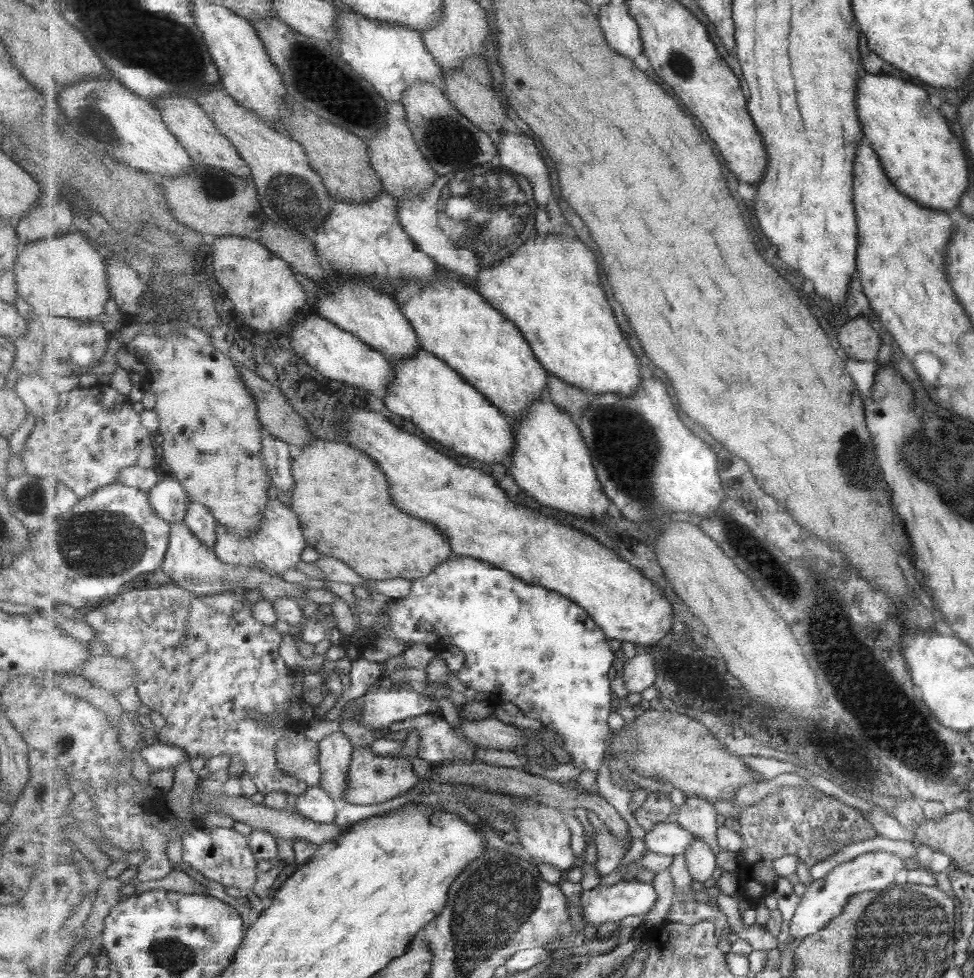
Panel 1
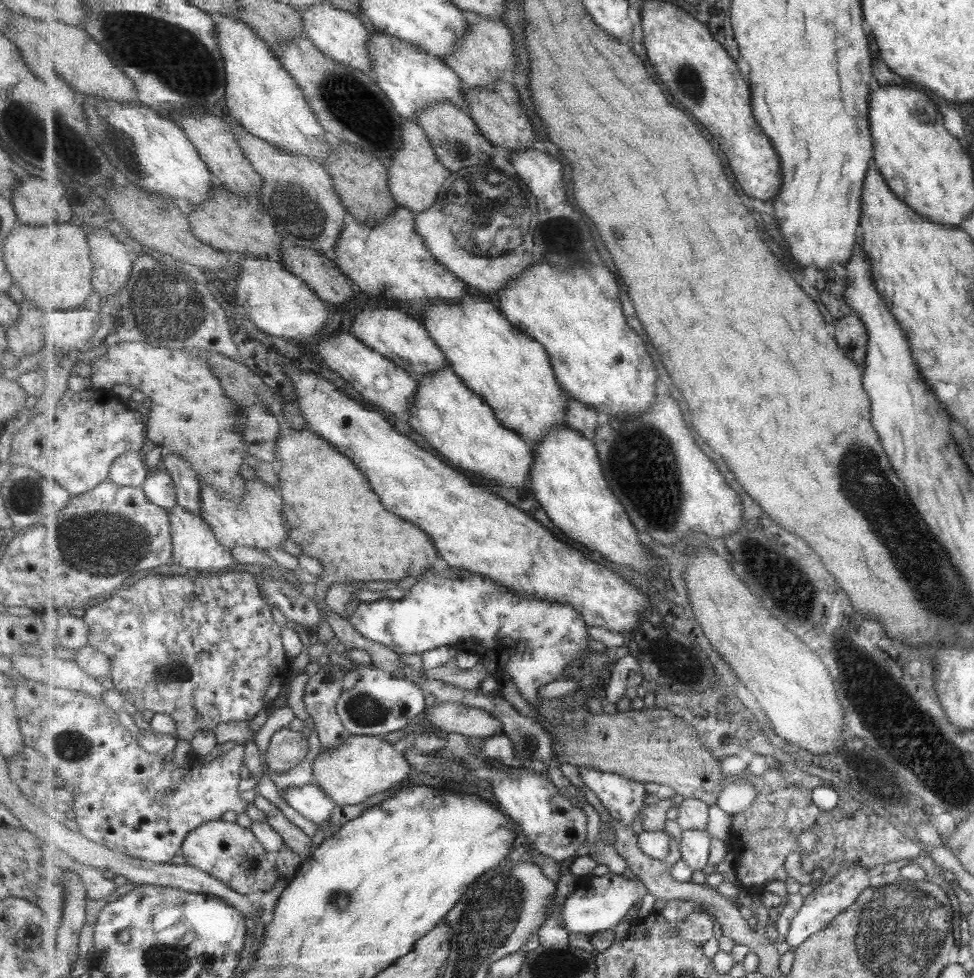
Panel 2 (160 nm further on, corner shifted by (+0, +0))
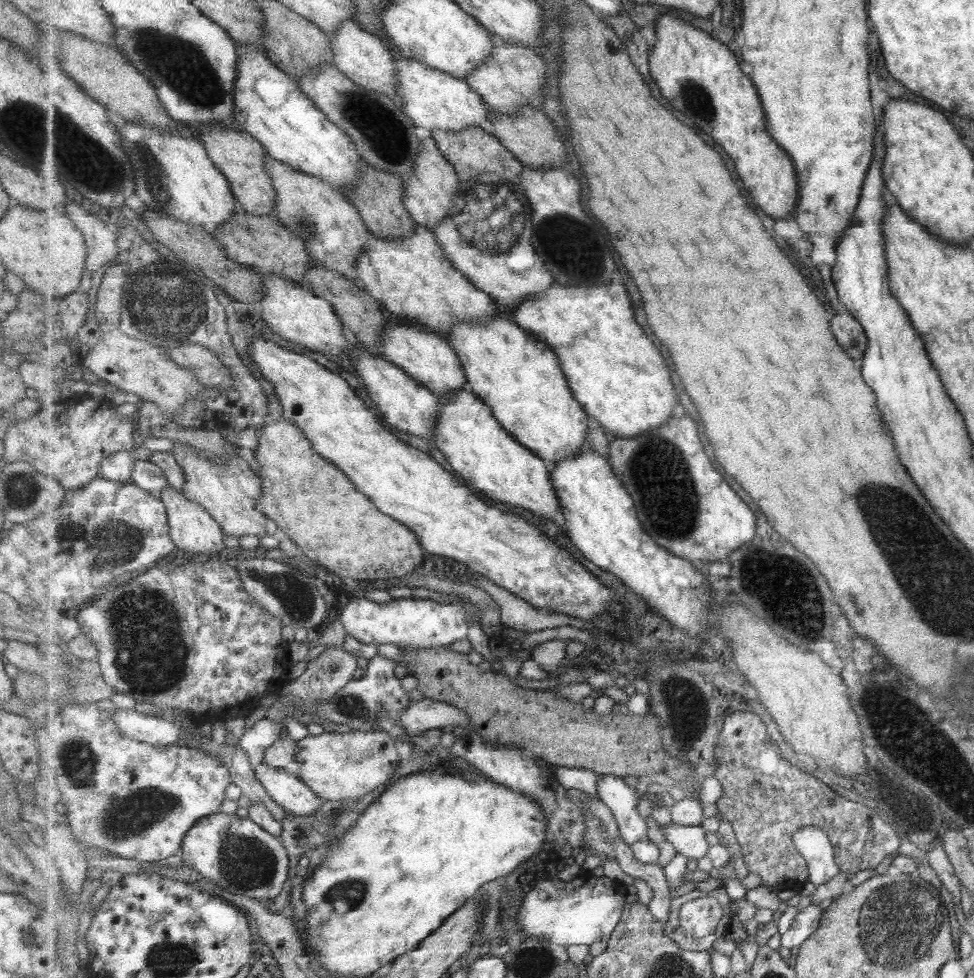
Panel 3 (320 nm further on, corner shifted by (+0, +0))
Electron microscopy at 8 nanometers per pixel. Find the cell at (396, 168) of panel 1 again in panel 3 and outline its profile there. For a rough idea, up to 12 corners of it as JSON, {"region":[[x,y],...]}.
{"region":[[433,136],[405,180],[413,220],[432,230],[461,212],[461,178]]}

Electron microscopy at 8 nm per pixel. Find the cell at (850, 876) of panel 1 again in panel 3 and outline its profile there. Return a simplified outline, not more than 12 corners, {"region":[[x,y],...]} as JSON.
{"region":[[829,902],[809,905],[793,920],[778,944],[803,946],[819,928]]}

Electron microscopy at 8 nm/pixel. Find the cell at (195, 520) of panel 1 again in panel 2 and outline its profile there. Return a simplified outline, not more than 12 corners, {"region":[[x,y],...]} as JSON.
{"region":[[177,453],[162,457],[177,505],[201,514],[201,484],[192,464]]}

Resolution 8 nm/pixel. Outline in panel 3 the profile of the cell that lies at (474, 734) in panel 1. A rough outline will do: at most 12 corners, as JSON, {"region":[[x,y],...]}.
{"region":[[433,699],[413,701],[400,716],[404,732],[419,736],[447,724],[469,726],[460,708]]}

